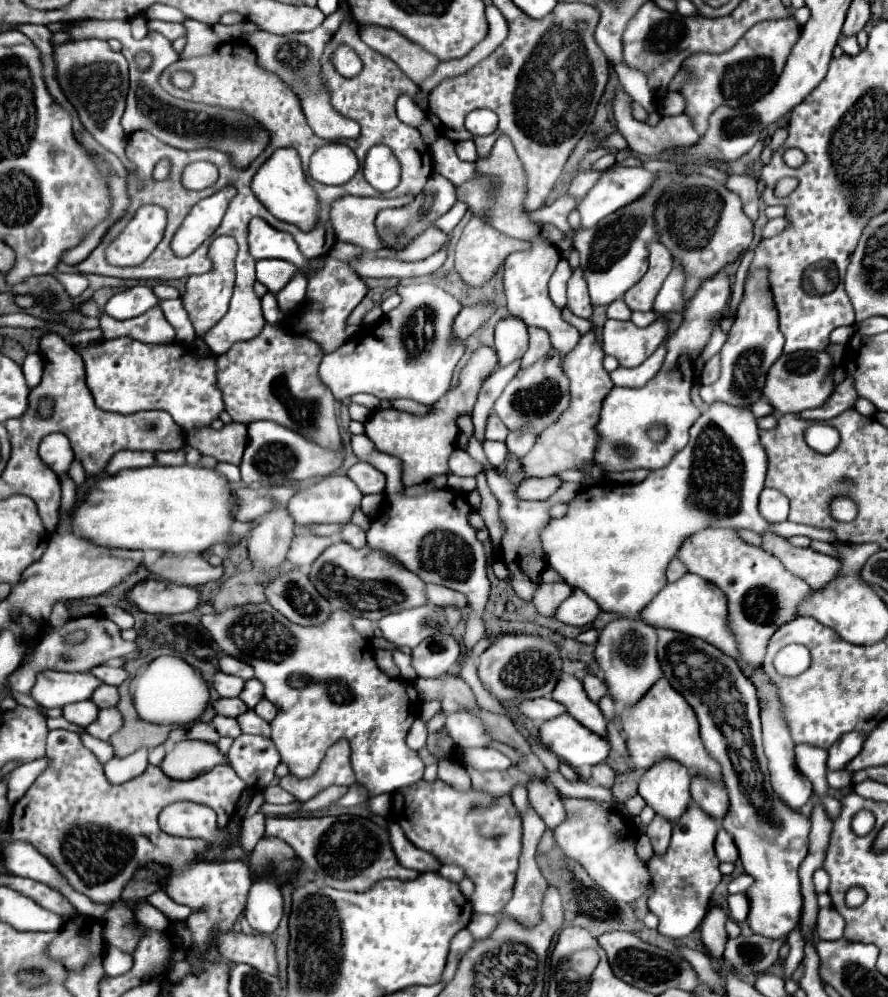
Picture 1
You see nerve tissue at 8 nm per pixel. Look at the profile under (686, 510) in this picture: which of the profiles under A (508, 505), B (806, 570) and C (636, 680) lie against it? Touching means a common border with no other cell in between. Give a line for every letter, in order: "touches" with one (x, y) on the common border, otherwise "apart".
A: touches (540, 541)
B: touches (776, 534)
C: touches (628, 618)

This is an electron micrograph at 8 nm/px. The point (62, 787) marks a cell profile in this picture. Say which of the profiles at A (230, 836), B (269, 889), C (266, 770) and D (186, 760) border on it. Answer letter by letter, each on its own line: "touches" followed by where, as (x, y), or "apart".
A: touches (191, 836)
B: touches (247, 894)
C: touches (238, 775)
D: touches (192, 777)

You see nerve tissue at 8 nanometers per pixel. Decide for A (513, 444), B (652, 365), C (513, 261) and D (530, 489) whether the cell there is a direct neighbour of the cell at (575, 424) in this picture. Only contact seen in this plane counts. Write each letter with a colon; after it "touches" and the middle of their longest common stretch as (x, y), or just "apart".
A: touches (530, 448)
B: touches (611, 379)
C: touches (574, 347)
D: touches (541, 477)

